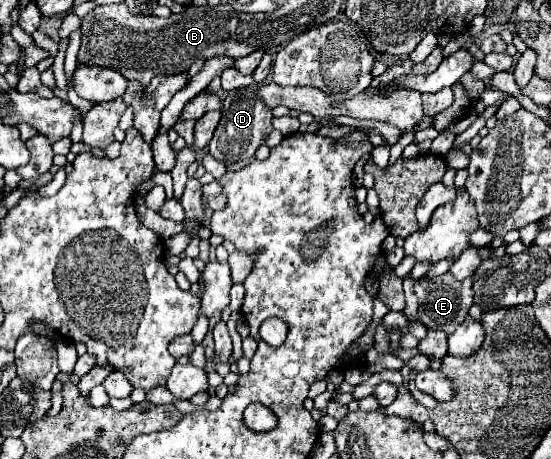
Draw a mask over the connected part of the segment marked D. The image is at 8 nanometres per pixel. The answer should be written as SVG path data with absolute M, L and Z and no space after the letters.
M251 85L245 89L233 89L223 99L221 123L217 125L217 131L209 141L207 149L221 163L235 163L239 159L253 157L257 147L265 143L271 131L273 131L273 111L265 107L265 101L259 97L259 87Z

